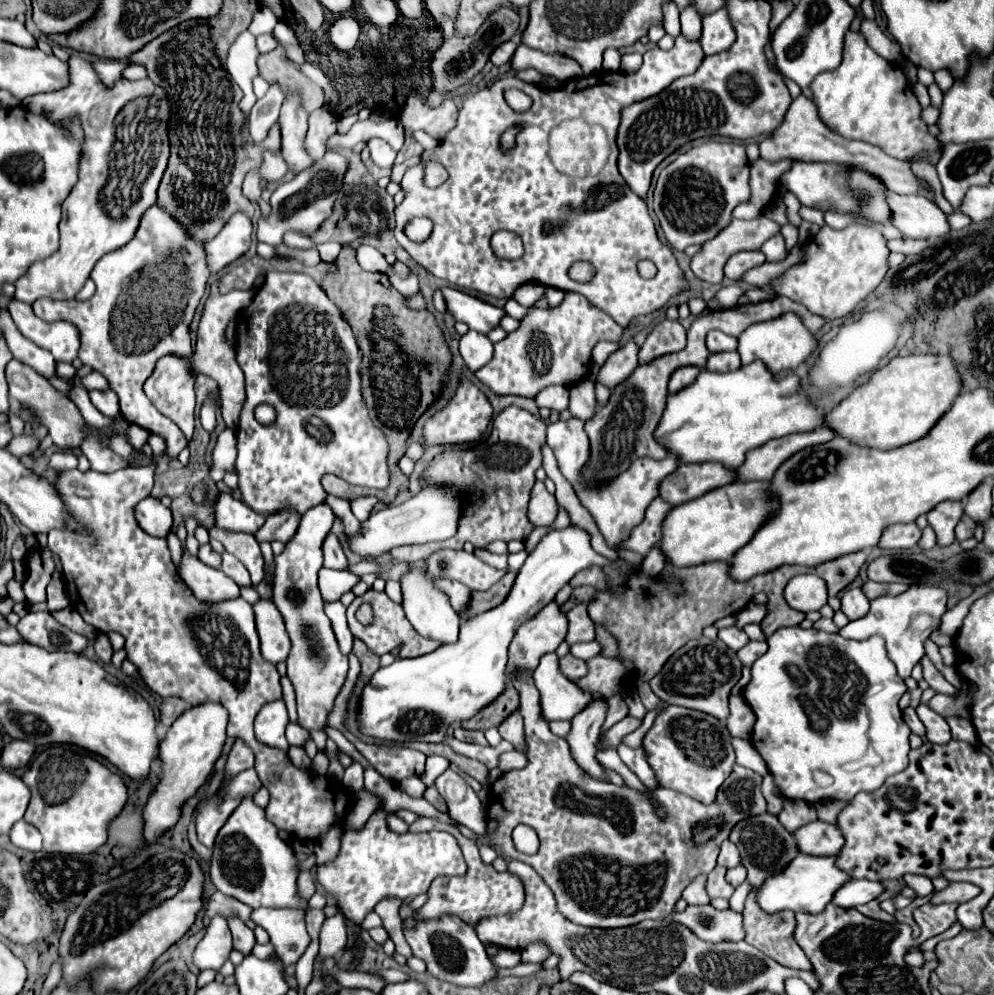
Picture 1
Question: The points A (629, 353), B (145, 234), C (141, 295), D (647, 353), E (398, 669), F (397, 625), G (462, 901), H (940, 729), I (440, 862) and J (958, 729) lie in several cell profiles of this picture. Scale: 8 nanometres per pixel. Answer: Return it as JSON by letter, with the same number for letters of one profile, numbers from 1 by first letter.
{"A":1,"B":2,"C":2,"D":3,"E":4,"F":5,"G":6,"H":7,"I":8,"J":9}

